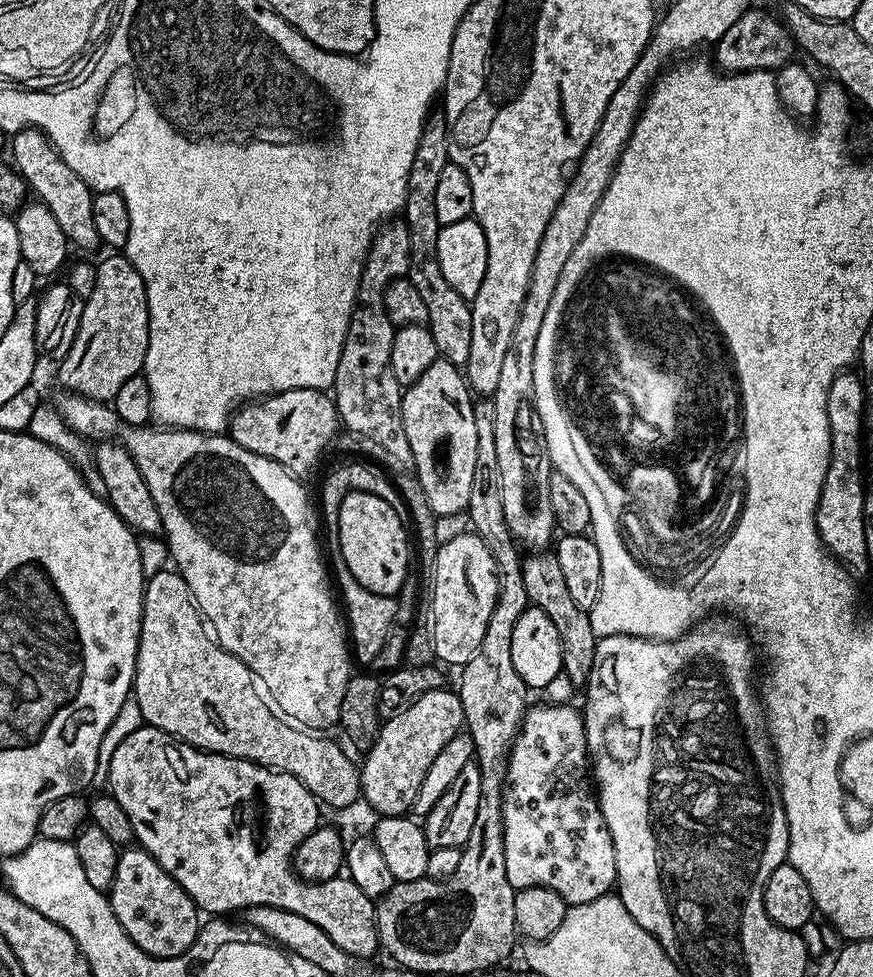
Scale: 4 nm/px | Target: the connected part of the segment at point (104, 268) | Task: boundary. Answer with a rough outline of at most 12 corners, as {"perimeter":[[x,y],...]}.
{"perimeter":[[124,254],[96,264],[59,361],[69,392],[110,402],[141,375],[146,286]]}

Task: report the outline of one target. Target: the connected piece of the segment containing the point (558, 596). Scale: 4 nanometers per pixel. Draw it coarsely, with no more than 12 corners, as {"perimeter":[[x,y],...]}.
{"perimeter":[[555,551],[525,555],[529,605],[558,630],[562,671],[576,690],[598,639],[566,586]]}

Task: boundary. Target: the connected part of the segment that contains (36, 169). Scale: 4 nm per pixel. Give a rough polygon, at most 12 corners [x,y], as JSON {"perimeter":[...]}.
{"perimeter":[[44,132],[11,133],[11,163],[75,247],[97,247],[93,189]]}

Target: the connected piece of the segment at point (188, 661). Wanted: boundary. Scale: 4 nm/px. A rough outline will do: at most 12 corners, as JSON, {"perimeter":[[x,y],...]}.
{"perimeter":[[175,570],[147,577],[144,723],[361,799],[334,741],[277,715]]}

